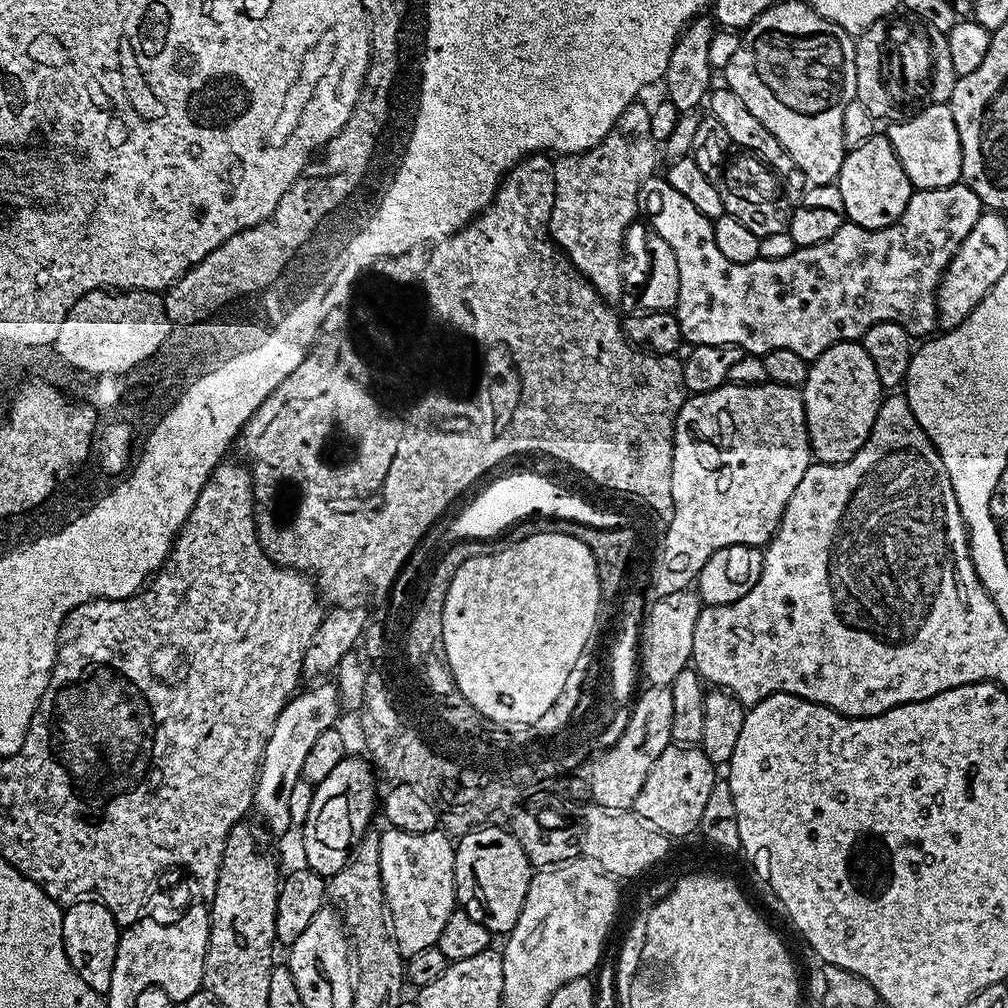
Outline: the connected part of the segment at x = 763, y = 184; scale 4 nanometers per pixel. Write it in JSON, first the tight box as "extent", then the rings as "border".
{"extent":[718,154,790,237],"border":[[[751,154],[736,155],[740,156],[733,155],[725,163],[718,181],[725,213],[738,218],[742,226],[754,230],[754,234],[758,237],[785,231],[790,219],[790,205],[784,199],[784,190],[776,173]]]}

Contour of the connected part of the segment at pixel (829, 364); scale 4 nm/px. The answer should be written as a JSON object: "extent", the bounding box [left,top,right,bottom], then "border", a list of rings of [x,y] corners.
{"extent":[802,340,882,464],"border":[[[843,340],[811,361],[802,395],[813,457],[821,464],[841,464],[854,458],[866,438],[870,438],[882,399],[878,370],[874,370],[874,362],[870,362],[863,343]]]}

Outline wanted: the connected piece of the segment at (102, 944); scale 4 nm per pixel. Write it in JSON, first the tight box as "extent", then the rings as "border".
{"extent":[62,898,122,994],"border":[[[81,898],[63,909],[62,934],[66,958],[70,958],[70,966],[90,986],[90,990],[107,994],[110,990],[110,970],[114,970],[114,958],[118,950],[118,942],[122,931],[114,914],[107,906],[95,898]]]}

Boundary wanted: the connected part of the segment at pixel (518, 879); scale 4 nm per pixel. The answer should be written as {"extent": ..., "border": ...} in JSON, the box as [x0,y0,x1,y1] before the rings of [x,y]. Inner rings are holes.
{"extent":[454,826,534,932],"border":[[[487,826],[473,828],[461,835],[454,847],[454,878],[459,907],[470,914],[474,922],[482,922],[488,932],[512,932],[518,914],[522,914],[522,902],[526,902],[526,890],[530,890],[534,871],[522,846],[518,846],[507,827]]]}

